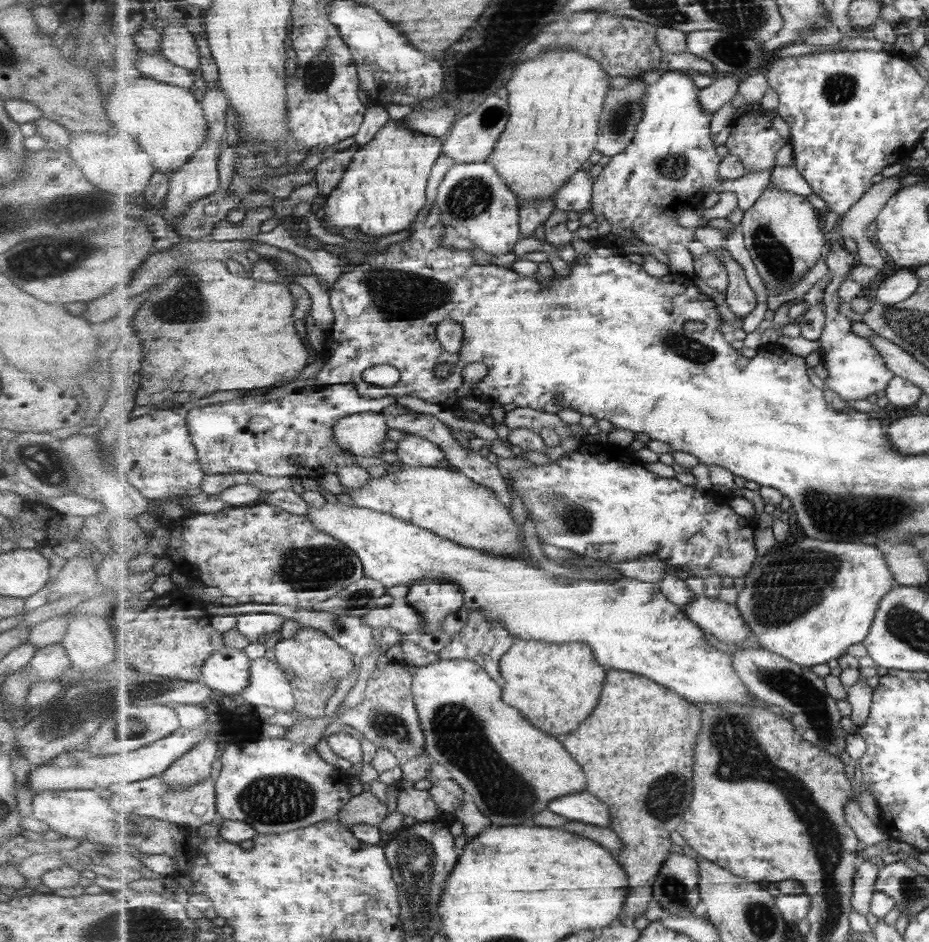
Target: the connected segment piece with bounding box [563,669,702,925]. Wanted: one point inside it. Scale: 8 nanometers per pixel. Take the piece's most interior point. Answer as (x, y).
(637, 750)

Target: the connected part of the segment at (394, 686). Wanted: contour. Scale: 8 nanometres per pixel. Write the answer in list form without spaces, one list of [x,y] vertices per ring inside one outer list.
[[[388,662],[383,669],[377,668],[367,681],[364,700],[351,709],[343,709],[334,718],[358,730],[376,748],[383,746],[391,750],[400,760],[401,766],[426,752],[426,732],[422,729],[412,692],[413,675],[407,670],[406,664]]]

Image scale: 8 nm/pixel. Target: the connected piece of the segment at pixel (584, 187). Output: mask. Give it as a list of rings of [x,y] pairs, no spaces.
[[[579,170],[555,195],[556,208],[574,210],[580,213],[589,210],[594,197],[594,177],[585,170]]]

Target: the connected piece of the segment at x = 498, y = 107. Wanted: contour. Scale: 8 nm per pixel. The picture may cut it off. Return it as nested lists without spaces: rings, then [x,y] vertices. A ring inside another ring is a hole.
[[[495,93],[488,95],[481,106],[472,113],[461,117],[444,138],[443,154],[461,164],[485,163],[493,154],[499,136],[503,134],[510,120],[510,105],[508,99],[499,98]]]

